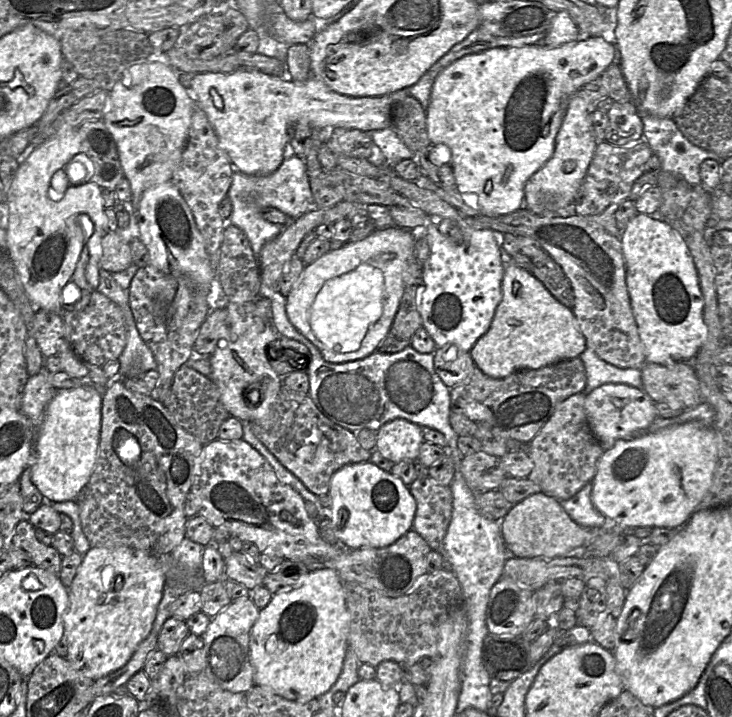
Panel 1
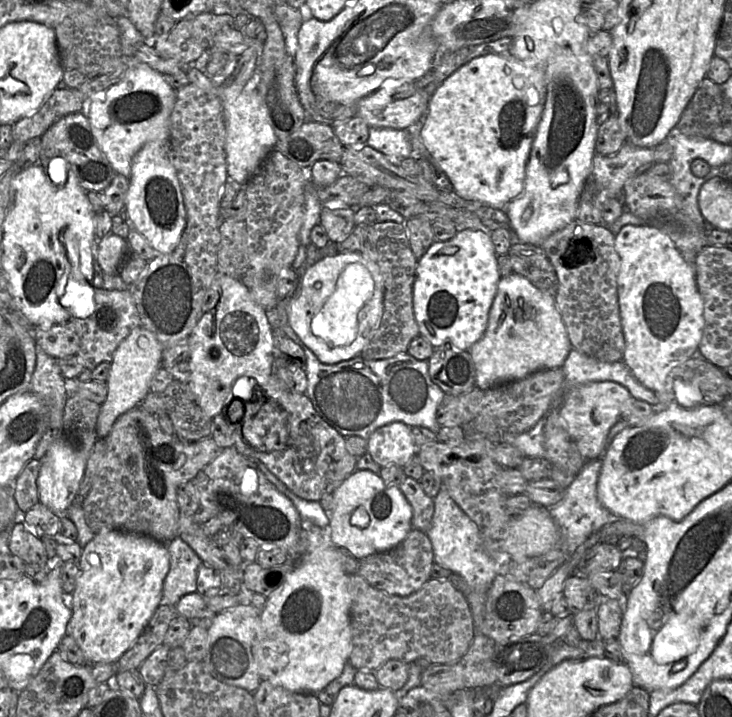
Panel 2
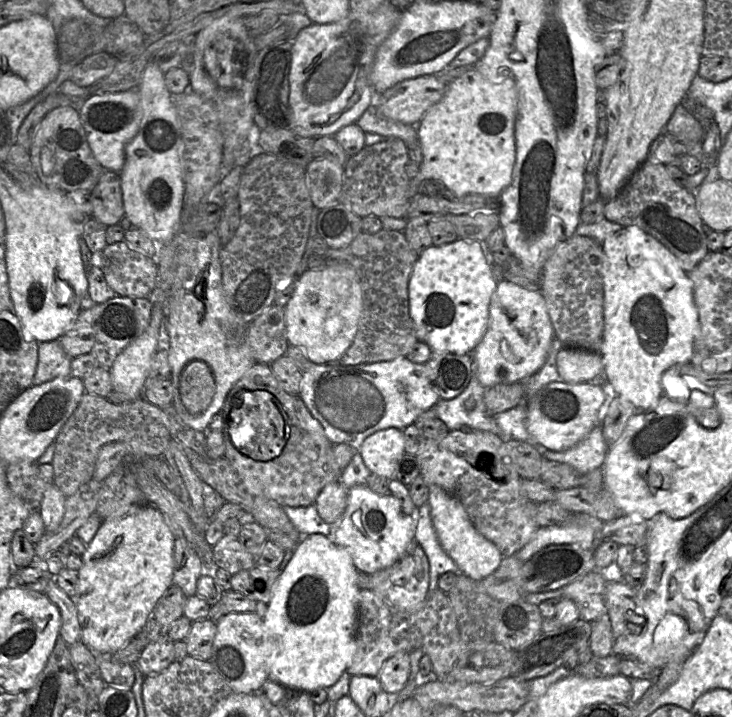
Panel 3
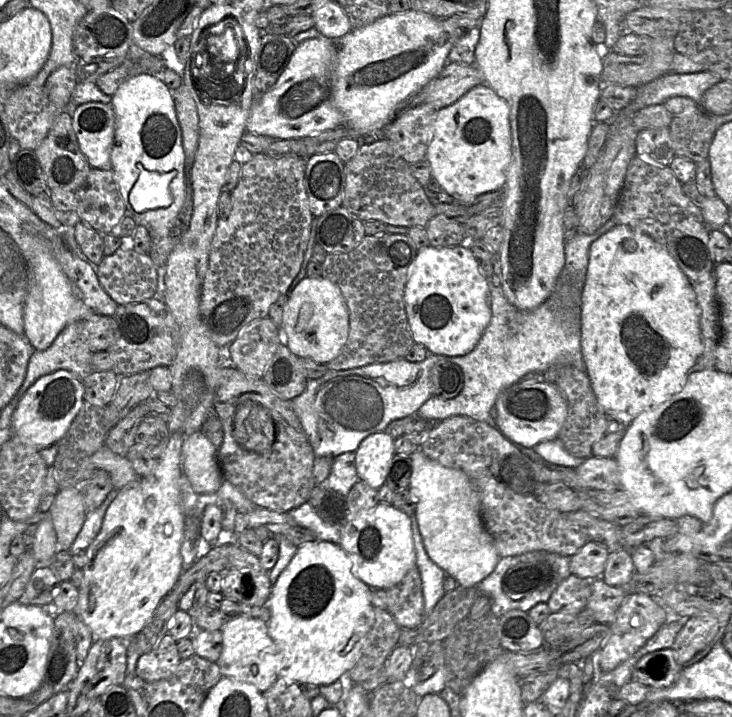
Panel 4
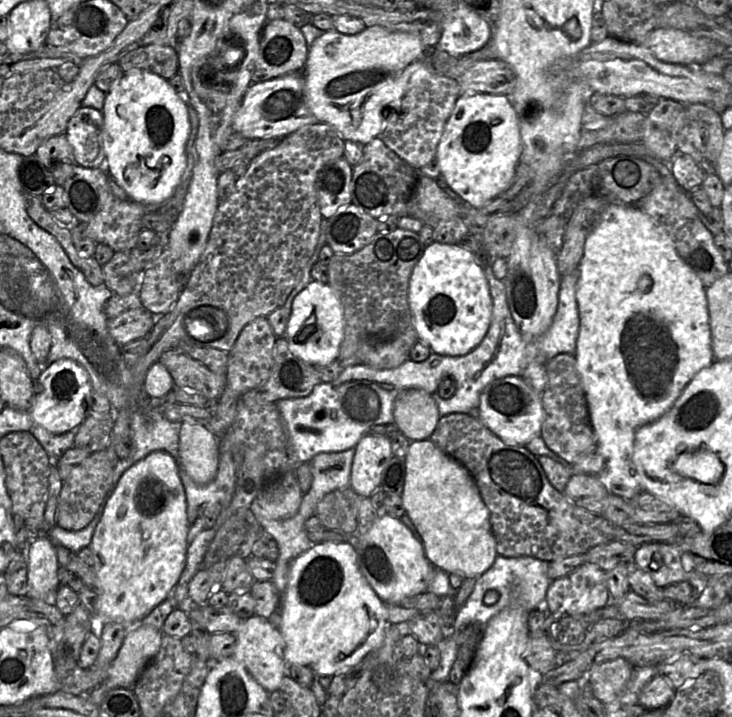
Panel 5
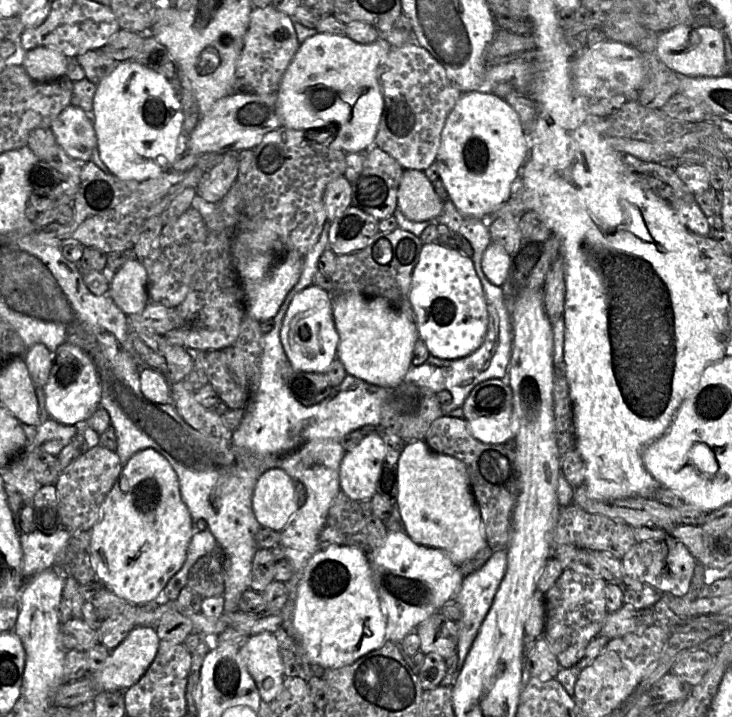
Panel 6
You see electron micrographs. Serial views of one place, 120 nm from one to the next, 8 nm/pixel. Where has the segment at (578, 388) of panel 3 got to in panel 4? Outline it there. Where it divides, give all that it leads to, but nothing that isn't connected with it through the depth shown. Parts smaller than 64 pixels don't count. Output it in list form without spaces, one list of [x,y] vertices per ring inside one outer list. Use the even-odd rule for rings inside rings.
[[[523,378],[504,389],[494,406],[494,425],[518,447],[533,448],[542,441],[557,439],[567,416],[567,403],[559,390],[539,378]]]

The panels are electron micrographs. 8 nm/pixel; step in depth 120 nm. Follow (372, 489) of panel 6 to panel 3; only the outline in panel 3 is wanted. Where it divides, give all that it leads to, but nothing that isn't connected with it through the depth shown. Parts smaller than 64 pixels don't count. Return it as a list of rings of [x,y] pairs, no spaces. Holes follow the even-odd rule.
[[[394,427],[376,431],[365,438],[358,452],[372,474],[395,480],[397,465],[406,453],[403,432]]]

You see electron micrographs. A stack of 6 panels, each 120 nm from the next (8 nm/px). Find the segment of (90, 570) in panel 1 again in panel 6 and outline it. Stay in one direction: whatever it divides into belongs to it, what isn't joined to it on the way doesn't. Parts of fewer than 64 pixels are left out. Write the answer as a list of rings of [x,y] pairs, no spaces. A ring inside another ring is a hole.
[[[146,448],[122,467],[91,528],[89,553],[97,579],[117,597],[132,604],[154,604],[169,579],[185,562],[192,537],[192,519],[183,502],[175,471],[158,451]]]

